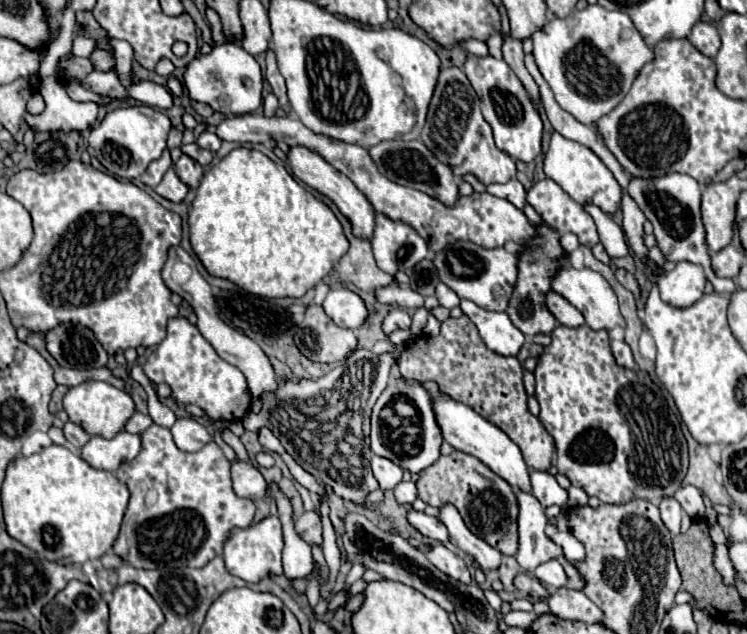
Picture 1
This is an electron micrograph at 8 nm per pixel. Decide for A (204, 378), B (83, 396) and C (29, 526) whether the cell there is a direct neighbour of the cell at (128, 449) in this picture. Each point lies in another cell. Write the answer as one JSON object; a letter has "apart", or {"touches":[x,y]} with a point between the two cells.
{"A":"apart","B":{"touches":[105,437]},"C":{"touches":[92,466]}}

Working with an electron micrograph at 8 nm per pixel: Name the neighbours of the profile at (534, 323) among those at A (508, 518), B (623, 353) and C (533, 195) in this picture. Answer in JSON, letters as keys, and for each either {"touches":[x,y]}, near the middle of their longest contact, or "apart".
{"A":"apart","B":"apart","C":{"touches":[553,227]}}

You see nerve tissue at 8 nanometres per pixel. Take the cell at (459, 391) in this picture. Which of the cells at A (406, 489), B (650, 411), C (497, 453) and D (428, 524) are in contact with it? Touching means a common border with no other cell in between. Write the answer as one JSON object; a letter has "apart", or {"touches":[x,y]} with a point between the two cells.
{"A":"apart","B":{"touches":[550,435]},"C":{"touches":[491,423]},"D":"apart"}

